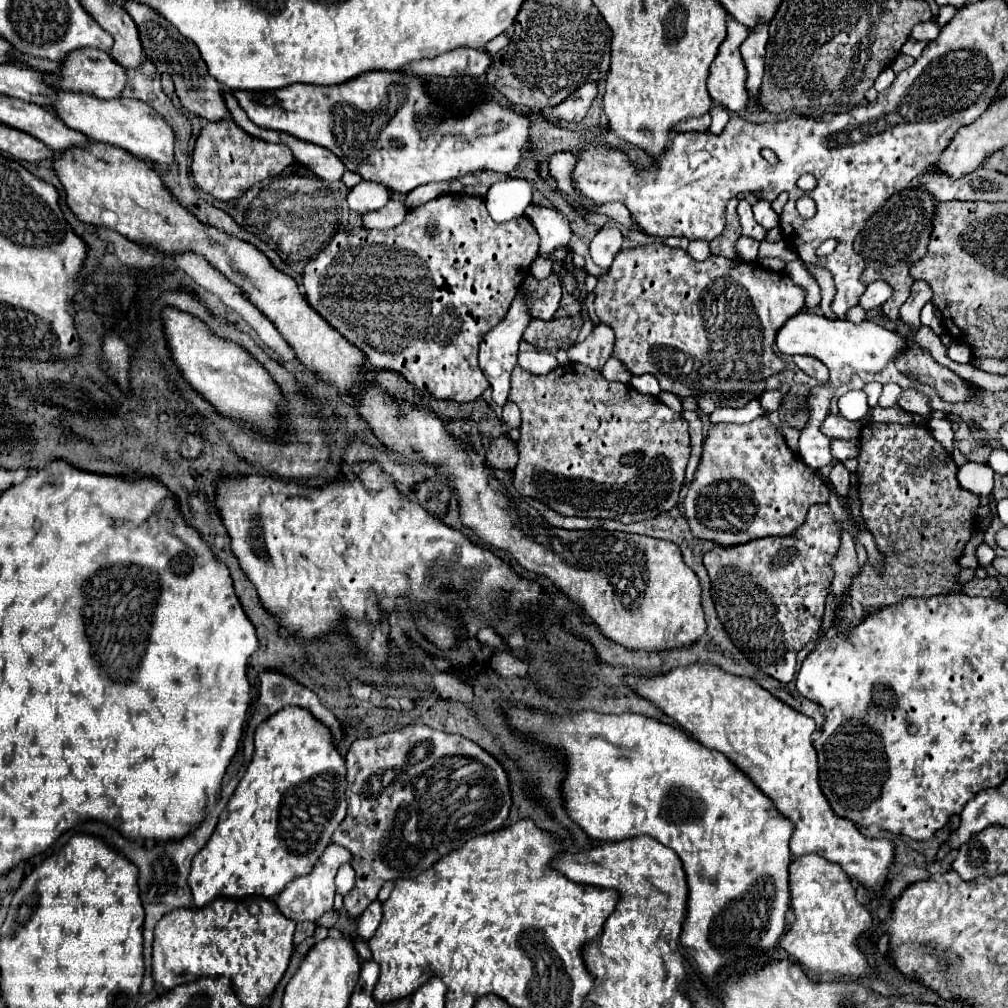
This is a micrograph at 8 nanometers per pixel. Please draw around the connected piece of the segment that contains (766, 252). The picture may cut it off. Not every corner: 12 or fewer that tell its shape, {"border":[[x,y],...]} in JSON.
{"border":[[784,240],[763,241],[756,262],[766,257],[788,263],[798,255]]}

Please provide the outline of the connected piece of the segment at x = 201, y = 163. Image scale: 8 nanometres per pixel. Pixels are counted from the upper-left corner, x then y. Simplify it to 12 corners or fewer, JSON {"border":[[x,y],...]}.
{"border":[[204,123],[190,169],[220,201],[282,173],[286,145]]}

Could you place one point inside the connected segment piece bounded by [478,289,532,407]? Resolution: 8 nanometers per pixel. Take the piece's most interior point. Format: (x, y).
(497, 353)

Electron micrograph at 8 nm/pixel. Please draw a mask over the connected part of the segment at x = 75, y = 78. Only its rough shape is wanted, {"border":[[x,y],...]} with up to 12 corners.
{"border":[[78,49],[56,73],[60,89],[120,99],[126,69]]}

